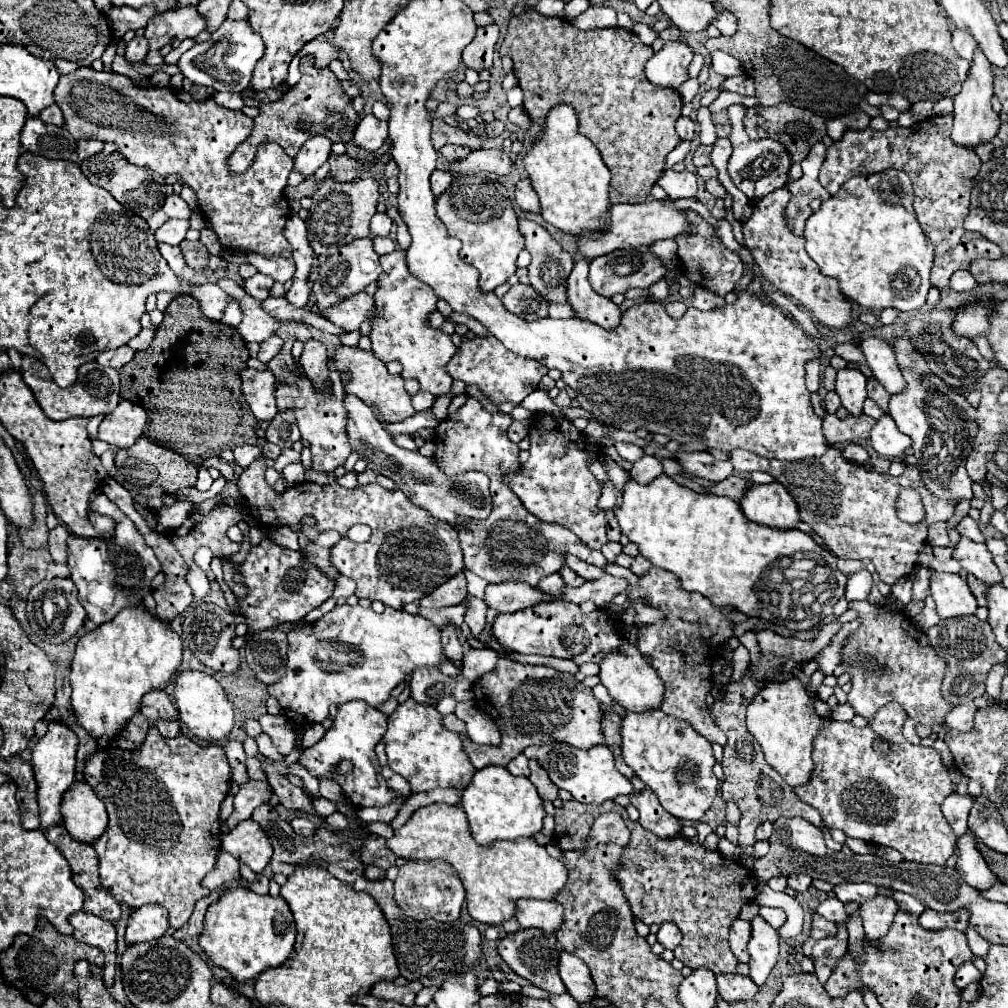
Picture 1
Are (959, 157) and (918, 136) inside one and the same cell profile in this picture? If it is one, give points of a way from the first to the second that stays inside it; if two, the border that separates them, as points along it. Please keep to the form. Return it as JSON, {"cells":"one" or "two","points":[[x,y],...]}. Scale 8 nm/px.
{"cells":"one","points":[[924,149]]}

